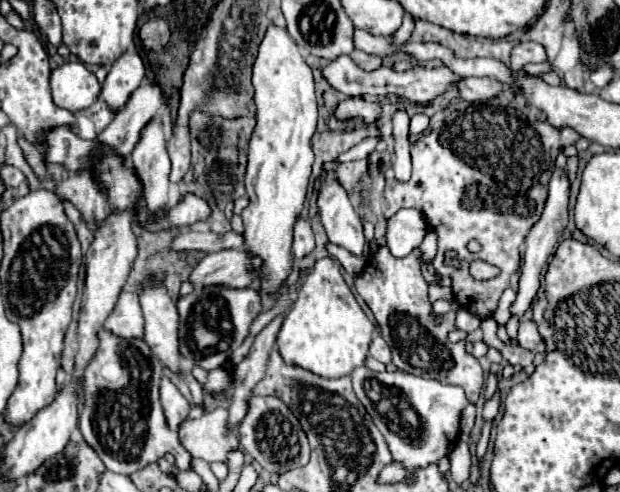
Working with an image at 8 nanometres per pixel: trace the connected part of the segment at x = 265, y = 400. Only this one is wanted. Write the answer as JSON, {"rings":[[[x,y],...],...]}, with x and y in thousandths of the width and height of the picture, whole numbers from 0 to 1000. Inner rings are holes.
{"rings":[[[406,805],[400,813],[400,837],[394,854],[387,858],[384,894],[394,919],[406,935],[413,935],[426,955],[442,959],[448,967],[465,955],[487,951],[490,943],[497,943],[497,927],[500,927],[497,890],[487,878],[484,858],[468,837],[468,829],[442,805]]]}

